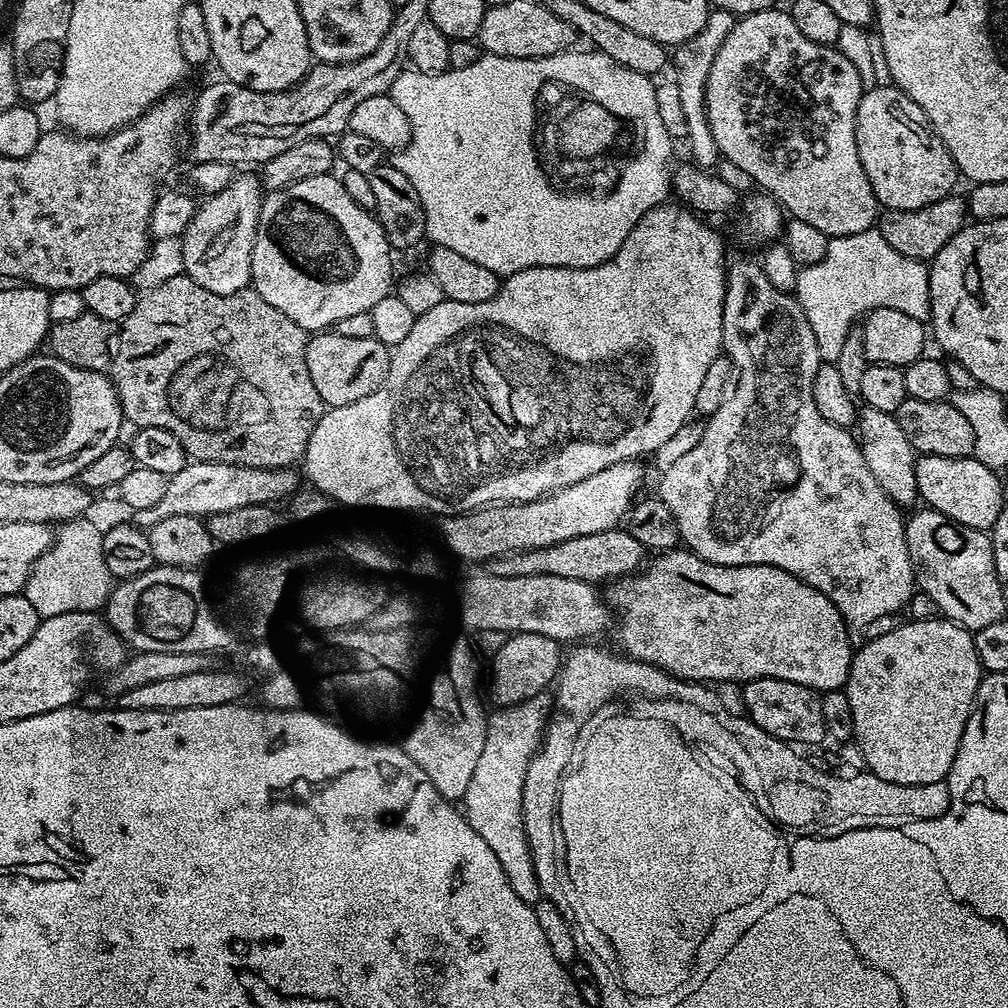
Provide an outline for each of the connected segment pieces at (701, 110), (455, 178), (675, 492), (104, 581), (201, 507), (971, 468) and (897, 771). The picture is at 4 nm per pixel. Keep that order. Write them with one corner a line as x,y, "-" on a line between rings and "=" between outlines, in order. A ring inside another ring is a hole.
717,8
709,11
706,26
698,34
694,34
694,38
675,45
674,55
670,60
671,67
676,67
674,81
678,86
679,97
682,98
686,122
689,124
686,144
692,147
693,157
691,156
691,159
700,166
711,166
712,163
715,165
720,156
718,146
714,142
714,134
710,130
704,95
706,94
706,82
710,78
710,68
714,66
714,56
718,54
726,34
730,34
730,30
736,25
736,22
737,17
726,10
=
569,50
557,56
542,58
502,58
501,56
481,55
474,66
465,66
463,70
449,68
447,72
425,74
415,70
405,70
394,78
391,96
398,106
402,106
402,114
410,118
412,140
404,148
395,153
394,163
410,182
414,182
414,190
418,190
418,198
422,198
422,210
426,210
426,236
435,246
446,246
446,250
454,250
470,262
478,262
478,266
486,266
486,270
494,270
503,278
512,276
518,270
527,268
596,268
606,262
626,242
626,234
634,230
634,226
651,208
669,199
672,189
670,165
672,160
671,139
662,124
655,97
657,81
646,74
638,74
638,70
623,68
595,51
576,52
-
544,79
566,79
579,85
584,91
596,96
600,103
606,104
612,111
621,116
633,119
637,129
644,131
643,155
639,156
628,176
624,176
624,184
620,184
620,192
616,196
608,196
608,200
552,200
550,204
542,204
540,200
546,196
544,190
522,186
528,190
528,200
522,206
514,202
516,194
516,164
522,146
528,150
529,125
532,120
532,98
-
660,140
656,148
650,144
=
736,260
727,265
722,314
722,352
732,360
732,372
725,383
721,405
715,413
707,417
702,442
698,442
694,450
682,454
682,458
678,458
674,466
663,469
661,476
664,477
660,480
658,498
666,502
666,506
670,506
670,514
674,514
674,522
678,522
680,538
687,551
701,556
711,564
778,566
778,570
786,570
806,582
806,586
814,586
814,590
826,594
826,598
830,598
830,602
834,602
834,606
842,614
849,633
857,634
856,632
866,631
871,624
878,623
883,616
892,616
895,612
903,613
912,598
916,588
916,575
912,573
910,554
906,550
905,517
900,516
901,505
894,503
884,493
882,486
878,486
874,474
870,474
870,466
866,466
866,458
862,458
857,437
849,429
834,426
834,422
826,422
826,418
818,414
818,406
814,406
814,374
818,374
822,361
818,354
818,342
814,342
814,330
810,330
810,322
806,322
806,314
800,301
792,292
783,292
778,290
778,286
770,286
772,294
760,294
760,275
763,272
763,267
752,260
=
81,518
61,523
52,545
30,570
22,594
42,618
71,612
99,613
108,602
108,594
114,587
114,577
109,574
106,558
102,554
101,529
96,529
88,520
=
197,460
185,463
178,474
168,477
168,485
162,499
146,510
134,513
137,528
147,530
154,527
162,518
174,514
186,514
207,518
226,510
234,510
250,504
275,505
276,500
289,497
298,488
295,467
286,468
251,468
238,464
219,464
209,460
=
920,456
916,461
918,496
927,507
946,514
962,526
990,530
998,522
998,514
1006,507
1004,488
1000,476
988,469
972,456
942,458
941,456
=
943,618
935,620
914,620
909,619
908,624
900,624
873,640
868,640
864,645
855,649
850,666
850,674
846,691
850,698
850,711
854,713
854,734
852,740
860,747
860,756
869,773
886,782
894,782
902,786
922,786
923,784
938,784
948,779
948,772
954,766
954,758
958,754
958,746
962,742
962,730
966,730
966,722
970,718
972,709
976,702
976,691
980,689
982,669
978,650
976,649
975,635
969,629
961,628
958,624

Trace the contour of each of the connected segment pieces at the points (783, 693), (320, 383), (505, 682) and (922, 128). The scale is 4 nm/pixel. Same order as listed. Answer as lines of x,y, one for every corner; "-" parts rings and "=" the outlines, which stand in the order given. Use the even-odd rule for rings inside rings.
758,678
743,685
744,708
756,728
766,730
774,738
792,746
820,744
826,740
828,731
822,718
821,693
798,682
786,682
782,678
=
335,330
317,332
306,346
306,367
318,394
322,394
328,408
350,406
366,394
374,394
386,382
392,353
389,345
375,338
346,338
=
517,632
505,640
508,641
492,660
492,696
497,705
521,704
523,700
547,693
562,671
561,641
529,632
=
895,86
869,88
858,102
858,158
876,195
877,205
894,212
918,210
953,195
956,163
932,128
927,114
-
885,204
885,205
884,205

